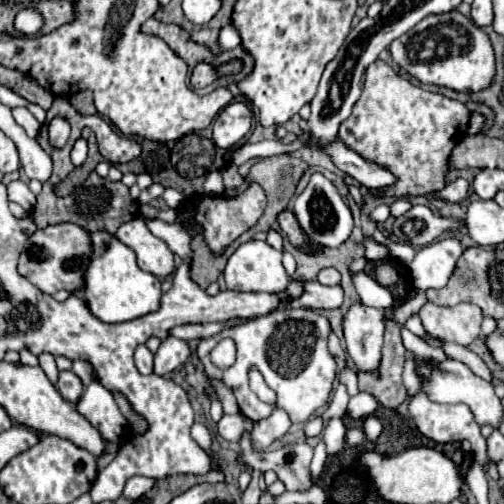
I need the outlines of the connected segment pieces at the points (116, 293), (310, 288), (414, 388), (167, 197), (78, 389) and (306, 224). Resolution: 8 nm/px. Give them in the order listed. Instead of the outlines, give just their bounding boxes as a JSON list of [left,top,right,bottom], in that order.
[[85,232,161,322],[279,280,343,308],[402,356,420,396],[163,188,185,210],[57,370,83,404],[293,172,353,248]]

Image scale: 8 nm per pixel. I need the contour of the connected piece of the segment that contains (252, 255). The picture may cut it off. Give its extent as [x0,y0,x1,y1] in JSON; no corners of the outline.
[223,240,289,292]

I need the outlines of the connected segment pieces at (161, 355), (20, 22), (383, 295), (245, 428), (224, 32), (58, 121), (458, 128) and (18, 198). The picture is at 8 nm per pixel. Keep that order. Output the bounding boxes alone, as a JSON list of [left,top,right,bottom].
[[155,338,191,376],[15,8,43,36],[351,272,393,312],[217,413,253,442],[217,24,241,50],[47,118,69,148],[339,60,471,196],[7,180,36,210]]

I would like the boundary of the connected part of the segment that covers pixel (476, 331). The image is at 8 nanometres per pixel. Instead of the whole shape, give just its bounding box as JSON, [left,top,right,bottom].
[419,302,483,346]

